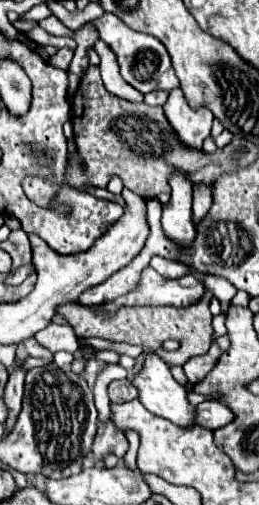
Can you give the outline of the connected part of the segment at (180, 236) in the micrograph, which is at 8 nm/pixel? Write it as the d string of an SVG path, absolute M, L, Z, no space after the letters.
M174 172L168 180L172 198L162 210L162 228L170 240L190 248L196 226L192 222L192 182L182 172Z

